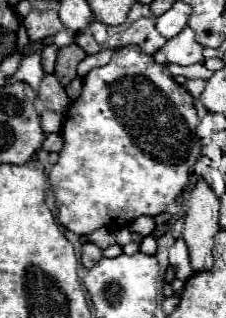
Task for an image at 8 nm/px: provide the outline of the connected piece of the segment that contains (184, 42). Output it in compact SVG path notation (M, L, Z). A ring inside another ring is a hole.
M184 28L178 36L170 38L164 46L162 52L166 54L166 62L174 62L180 66L190 66L196 62L202 62L202 46L196 42L194 30Z

